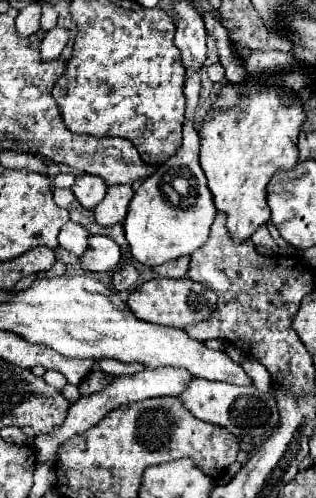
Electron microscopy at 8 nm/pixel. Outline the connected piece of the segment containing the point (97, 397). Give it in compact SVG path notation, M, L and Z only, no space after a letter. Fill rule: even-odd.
M161 366L161 368L145 368L143 372L139 374L133 374L133 376L119 376L119 378L113 378L113 382L109 384L109 388L105 386L103 390L99 392L93 392L89 396L81 396L75 404L71 404L69 408L69 416L65 420L65 424L61 428L57 428L57 432L53 432L53 436L37 436L33 440L33 448L37 452L37 460L43 462L43 460L49 460L53 458L55 450L67 442L71 436L75 434L81 434L85 430L89 430L91 426L95 426L107 412L123 406L123 404L129 404L129 402L139 402L139 400L147 400L147 398L153 398L153 396L179 396L185 392L185 388L189 386L189 382L193 380L193 376L185 370L185 368L171 368L171 366Z

